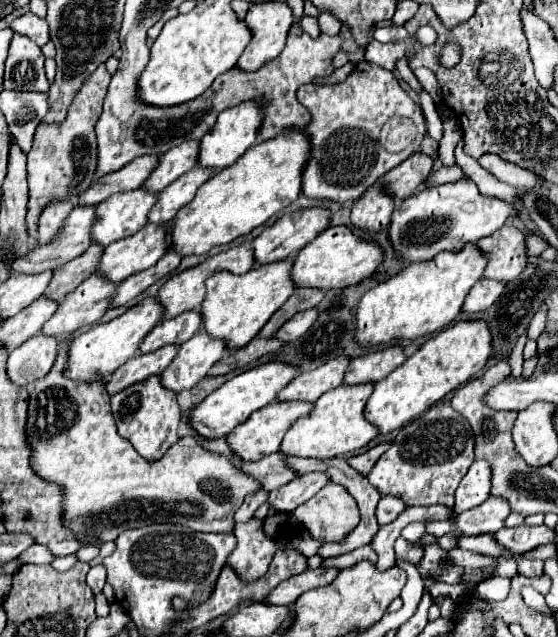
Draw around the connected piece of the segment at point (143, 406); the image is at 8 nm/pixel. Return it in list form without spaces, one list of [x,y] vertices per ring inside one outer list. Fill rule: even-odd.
[[[151,376],[143,382],[135,382],[123,388],[119,394],[113,394],[111,410],[117,422],[119,434],[131,440],[135,450],[147,460],[161,458],[167,452],[167,448],[179,440],[177,426],[181,422],[181,408],[177,404],[177,394],[163,388],[161,376]]]

